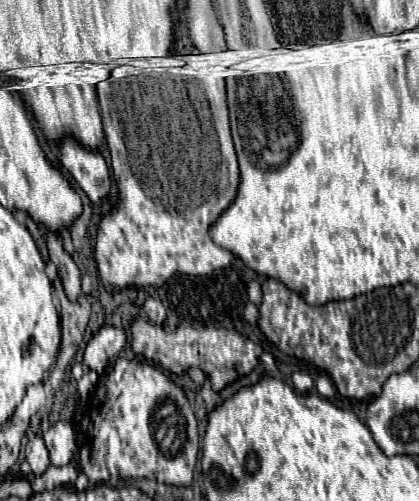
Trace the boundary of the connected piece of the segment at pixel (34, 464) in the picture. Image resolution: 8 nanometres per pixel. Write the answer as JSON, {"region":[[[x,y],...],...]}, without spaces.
{"region":[[[34,436],[34,438],[26,444],[26,462],[30,464],[30,468],[32,468],[32,472],[34,472],[36,476],[44,474],[46,468],[50,466],[48,450],[46,450],[46,446],[44,446],[44,442],[42,442],[40,436]]]}

